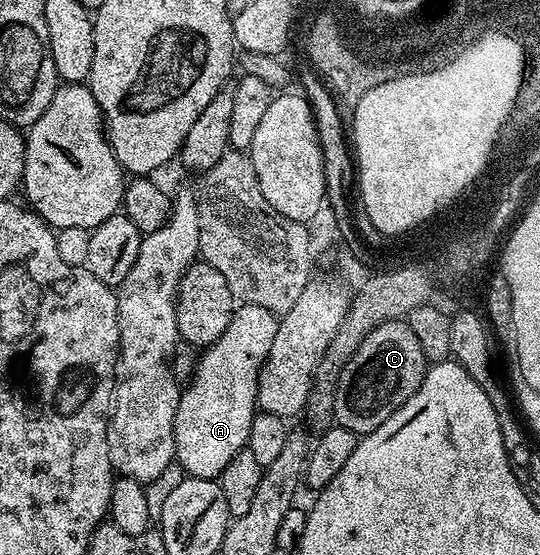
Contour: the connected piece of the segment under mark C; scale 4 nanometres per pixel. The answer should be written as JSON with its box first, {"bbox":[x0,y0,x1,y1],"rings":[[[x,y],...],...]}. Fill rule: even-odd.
{"bbox":[332,319,429,434],"rings":[[[394,319],[378,325],[362,338],[337,380],[332,412],[335,423],[357,434],[373,432],[416,393],[429,367],[407,322]]]}

